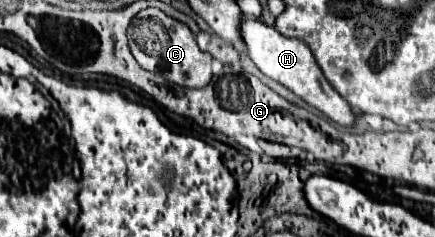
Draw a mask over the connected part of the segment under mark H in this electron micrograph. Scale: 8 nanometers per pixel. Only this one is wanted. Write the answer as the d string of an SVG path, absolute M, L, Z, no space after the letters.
M242 17L240 25L238 25L238 31L240 31L240 37L246 45L246 51L248 51L250 59L256 63L256 67L266 77L282 83L284 87L294 91L298 97L302 97L308 105L320 109L322 113L326 113L332 121L336 121L340 125L350 125L354 121L352 107L326 81L326 77L320 71L320 67L318 67L312 51L308 49L308 45L304 45L300 39L288 39L282 33L278 33L276 27L270 27L264 21L252 19L252 17Z

